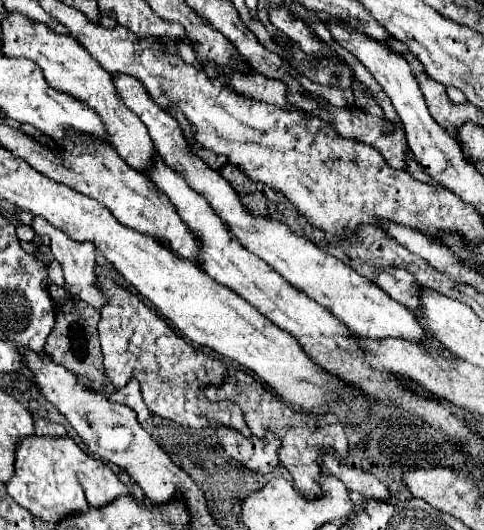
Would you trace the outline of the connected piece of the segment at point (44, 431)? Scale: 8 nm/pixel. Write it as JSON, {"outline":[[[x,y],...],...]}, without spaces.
{"outline":[[[36,419],[36,435],[38,437],[64,437],[66,429],[62,425],[50,423],[46,419]]]}

